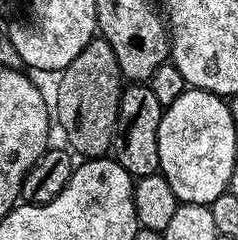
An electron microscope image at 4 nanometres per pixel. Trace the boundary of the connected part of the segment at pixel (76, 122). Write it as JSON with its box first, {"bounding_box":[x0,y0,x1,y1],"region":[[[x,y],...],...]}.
{"bounding_box":[53,36,125,158],"region":[[[94,36],[91,42],[58,74],[59,86],[55,89],[55,101],[53,97],[53,113],[57,118],[57,125],[63,128],[63,133],[67,136],[67,141],[76,154],[84,153],[84,158],[101,157],[110,154],[115,141],[115,124],[119,118],[119,104],[121,95],[125,88],[125,78],[121,67],[117,67],[117,55],[113,55],[113,47],[101,36]]]}

